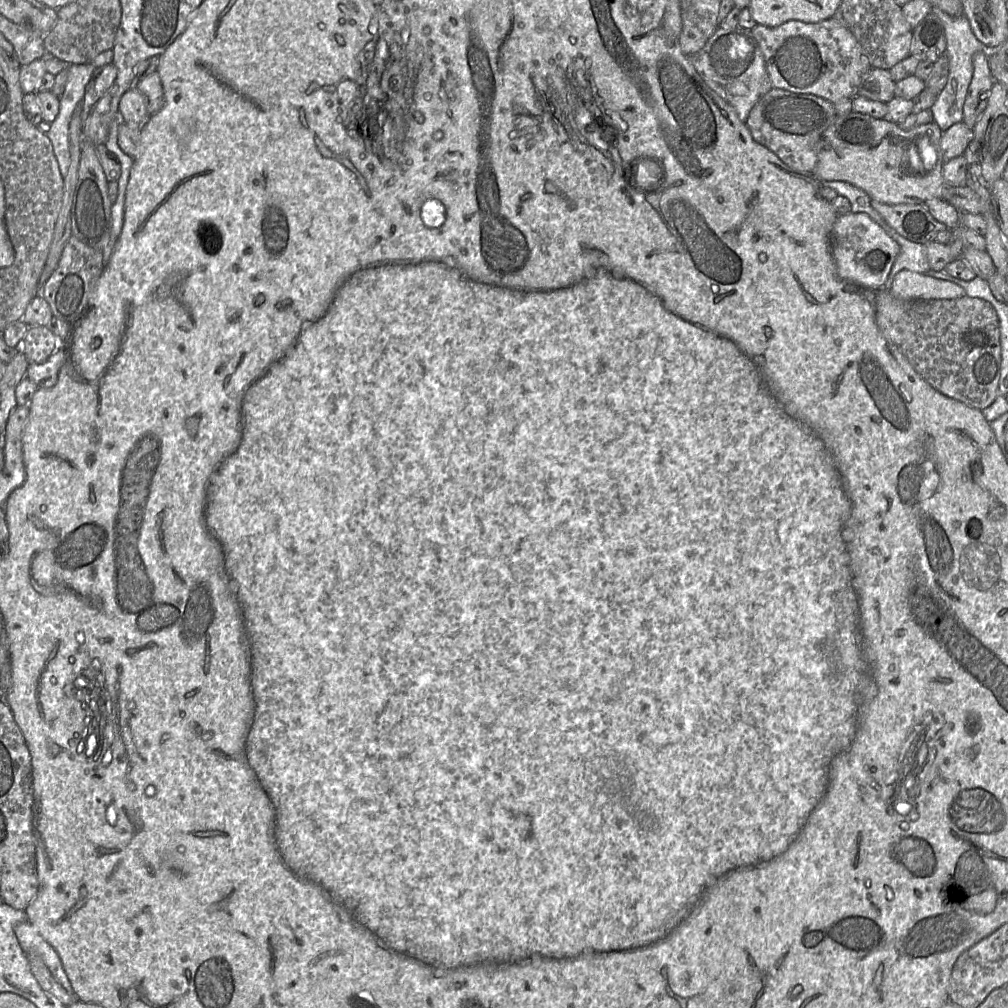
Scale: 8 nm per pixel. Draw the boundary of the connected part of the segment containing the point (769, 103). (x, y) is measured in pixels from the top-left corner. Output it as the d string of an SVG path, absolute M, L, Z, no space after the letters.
M772 88L754 105L746 126L756 142L772 151L789 168L800 174L814 174L817 143L836 117L833 104L821 97Z

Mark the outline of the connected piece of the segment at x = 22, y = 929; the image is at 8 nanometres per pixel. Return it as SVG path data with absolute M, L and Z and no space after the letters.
M27 920L16 925L14 932L24 952L40 956L56 981L69 994L74 994L57 951L43 938L38 928Z

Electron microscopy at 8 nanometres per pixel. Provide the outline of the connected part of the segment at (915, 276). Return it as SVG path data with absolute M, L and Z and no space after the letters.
M908 270L900 271L895 276L889 291L895 298L905 301L957 299L966 296L964 289L957 284Z

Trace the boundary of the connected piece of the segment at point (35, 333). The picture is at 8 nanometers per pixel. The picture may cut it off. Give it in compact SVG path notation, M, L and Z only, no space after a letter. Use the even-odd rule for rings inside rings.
M29 326L23 337L20 349L28 359L29 363L42 363L53 354L59 341L57 337L46 326Z

